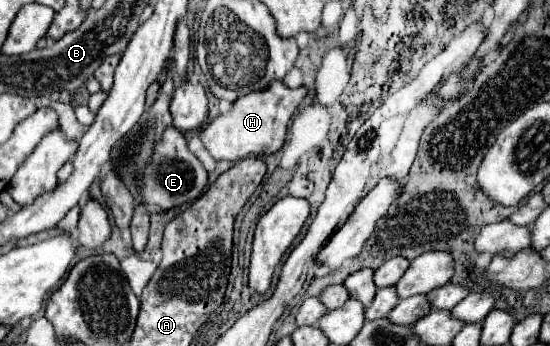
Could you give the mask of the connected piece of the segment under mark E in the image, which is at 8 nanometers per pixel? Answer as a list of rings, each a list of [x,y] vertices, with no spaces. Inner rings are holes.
[[[167,127],[163,139],[157,143],[149,167],[145,167],[145,183],[141,183],[141,199],[147,205],[157,205],[161,209],[181,207],[199,199],[209,183],[203,163],[187,149],[187,141],[181,131]]]

